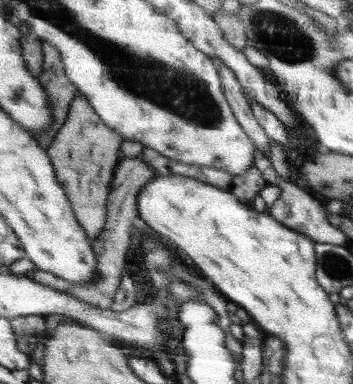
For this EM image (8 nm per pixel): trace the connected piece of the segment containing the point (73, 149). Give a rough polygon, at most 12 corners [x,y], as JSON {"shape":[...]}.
{"shape":[[82,92],[49,150],[93,242],[127,138]]}

